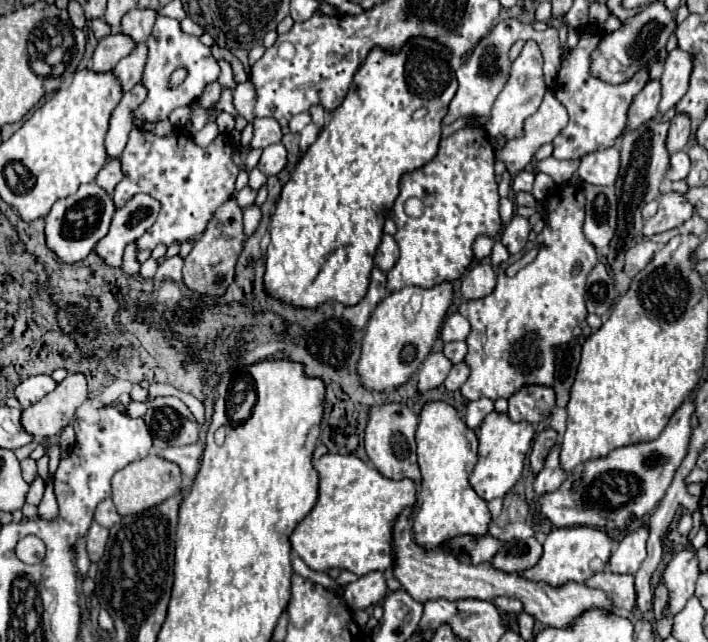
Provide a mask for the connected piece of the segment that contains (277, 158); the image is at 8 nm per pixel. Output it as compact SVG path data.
M271 144L263 150L259 160L259 170L265 176L277 176L287 166L287 150L283 144Z

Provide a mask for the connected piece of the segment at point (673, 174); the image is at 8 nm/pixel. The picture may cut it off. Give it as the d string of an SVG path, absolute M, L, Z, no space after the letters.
M687 152L671 154L671 168L667 170L667 178L669 178L671 182L675 182L675 180L685 180L687 174L689 174L689 168L691 168L691 162L689 162Z

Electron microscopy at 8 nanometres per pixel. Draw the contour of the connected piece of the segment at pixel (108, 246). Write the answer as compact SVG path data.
M137 194L133 202L127 202L125 208L115 212L109 234L95 248L97 256L107 266L121 268L125 246L133 242L133 238L139 238L149 226L153 226L159 208L161 206L157 206L157 200L149 198L147 194Z

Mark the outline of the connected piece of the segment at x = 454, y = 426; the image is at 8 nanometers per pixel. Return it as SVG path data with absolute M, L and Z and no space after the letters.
M445 402L425 404L417 428L417 458L423 474L419 488L421 508L413 520L413 538L417 546L423 550L439 550L455 536L485 536L489 532L491 512L487 502L469 486L469 474L479 458L477 434L465 426L453 406Z

